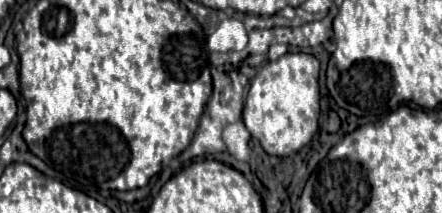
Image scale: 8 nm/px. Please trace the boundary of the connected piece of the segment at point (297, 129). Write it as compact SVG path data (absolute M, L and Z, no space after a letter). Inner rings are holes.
M285 53L277 61L267 61L247 91L243 123L251 137L259 139L269 155L287 157L305 147L319 129L320 92L317 85L320 63L309 53Z

